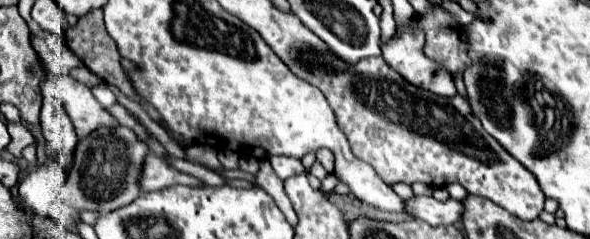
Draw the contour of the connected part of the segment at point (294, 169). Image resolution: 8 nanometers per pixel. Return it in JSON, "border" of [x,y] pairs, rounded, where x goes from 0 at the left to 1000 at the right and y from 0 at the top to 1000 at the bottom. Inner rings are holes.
{"border":[[[466,649],[456,665],[463,715],[473,732],[473,749],[486,749],[500,724],[514,724],[514,690],[510,674],[500,674],[493,657],[480,657],[480,649]]]}

